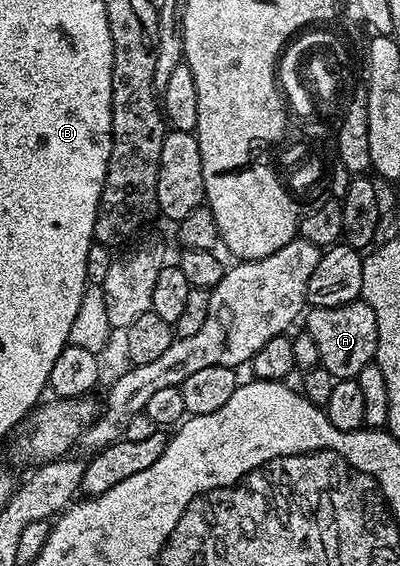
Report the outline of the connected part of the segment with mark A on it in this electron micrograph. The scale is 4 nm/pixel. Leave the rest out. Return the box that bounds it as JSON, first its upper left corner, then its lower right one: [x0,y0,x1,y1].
[305,300,378,380]

